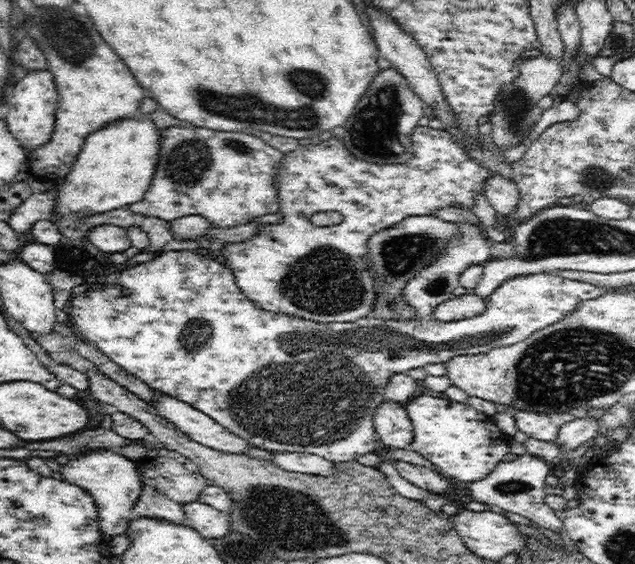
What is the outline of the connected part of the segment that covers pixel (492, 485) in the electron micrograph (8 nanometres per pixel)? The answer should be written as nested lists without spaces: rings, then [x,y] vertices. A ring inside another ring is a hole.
[[[525,453],[517,455],[512,461],[503,461],[491,475],[487,475],[481,481],[468,483],[471,497],[481,503],[497,505],[509,513],[518,513],[530,519],[532,523],[538,524],[541,528],[551,529],[553,532],[565,531],[563,520],[556,514],[555,510],[546,505],[545,496],[547,495],[545,477],[552,473],[552,467],[546,461],[536,455]]]

